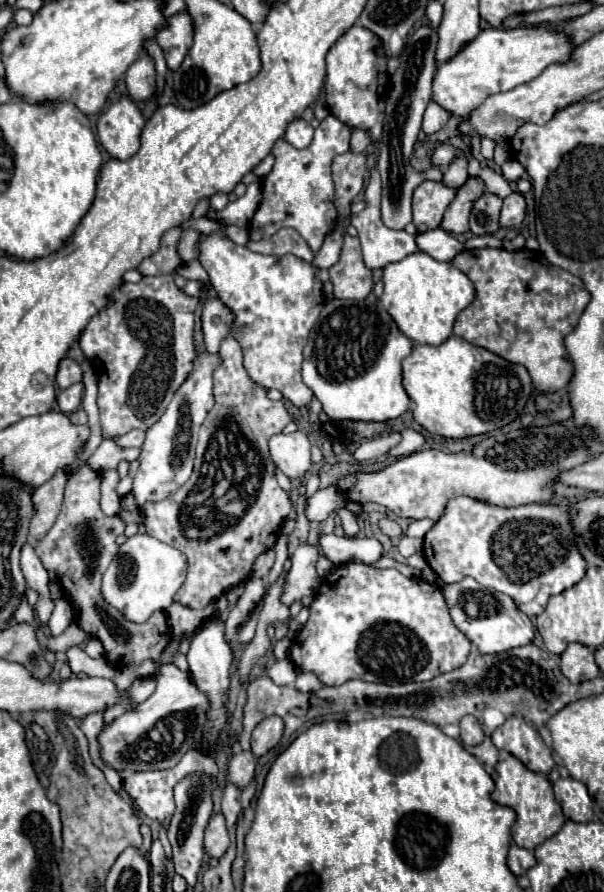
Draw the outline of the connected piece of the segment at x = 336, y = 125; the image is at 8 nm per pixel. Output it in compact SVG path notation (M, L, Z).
M329 114L325 120L321 120L319 128L315 130L315 138L305 150L297 150L291 144L287 144L283 138L275 142L273 156L275 164L262 181L262 200L249 222L249 236L251 240L261 240L273 236L279 228L297 228L297 232L307 240L309 248L317 252L323 244L325 234L329 234L335 228L337 222L337 210L335 210L335 186L331 178L331 162L337 154L349 150L349 138L353 128L343 124L335 114Z

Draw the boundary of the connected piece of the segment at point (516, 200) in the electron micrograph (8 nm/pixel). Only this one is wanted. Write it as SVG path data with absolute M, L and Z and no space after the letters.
M513 192L511 196L507 196L503 200L503 208L499 216L501 228L517 228L525 218L525 206L527 206L525 198L519 192Z

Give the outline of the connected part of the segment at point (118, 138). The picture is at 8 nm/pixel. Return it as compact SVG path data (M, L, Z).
M121 98L101 114L97 122L97 136L101 146L113 158L129 160L139 150L143 126L145 120L139 108L129 98Z

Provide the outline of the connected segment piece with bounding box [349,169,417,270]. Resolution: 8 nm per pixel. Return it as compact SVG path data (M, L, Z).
M376 169L371 171L364 193L367 207L361 211L361 214L351 216L349 222L352 226L355 226L357 232L359 232L359 240L361 240L361 248L363 248L363 260L365 260L367 268L371 268L371 270L375 270L375 268L385 268L387 264L397 262L397 260L405 258L407 254L417 252L417 244L415 244L415 236L413 236L413 234L407 234L405 230L385 228L385 224L381 222L380 204L382 182Z

